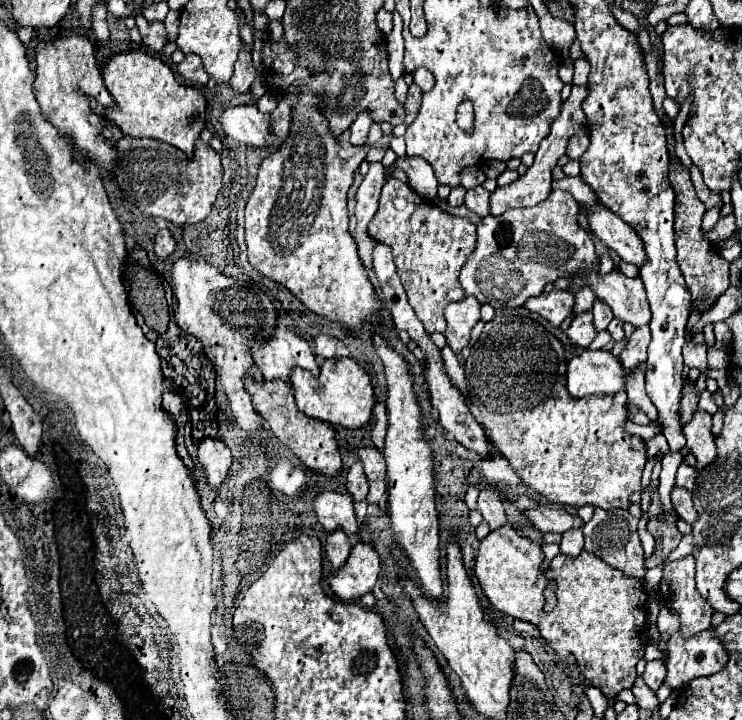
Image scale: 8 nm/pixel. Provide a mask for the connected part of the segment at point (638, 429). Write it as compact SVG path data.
M656 421L654 425L634 425L634 423L625 423L624 429L630 434L638 435L646 441L646 439L652 439L654 437L654 431L660 429L660 423Z

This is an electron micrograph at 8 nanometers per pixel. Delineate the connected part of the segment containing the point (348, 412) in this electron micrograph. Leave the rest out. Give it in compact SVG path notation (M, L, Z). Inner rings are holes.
M332 357L320 365L320 375L314 377L304 369L292 369L290 373L296 405L308 417L342 425L342 427L364 427L372 417L374 391L368 373L352 357Z

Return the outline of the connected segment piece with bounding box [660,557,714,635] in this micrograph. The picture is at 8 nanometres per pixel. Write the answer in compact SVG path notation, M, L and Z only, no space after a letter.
M694 559L672 561L664 567L664 577L660 581L662 601L670 605L682 621L682 633L698 633L702 629L710 629L712 607L706 599L696 591L694 581Z

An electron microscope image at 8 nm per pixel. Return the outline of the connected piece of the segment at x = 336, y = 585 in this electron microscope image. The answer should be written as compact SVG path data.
M356 543L350 551L348 561L328 577L328 585L340 601L354 601L372 591L378 573L380 559L374 547L368 543Z

